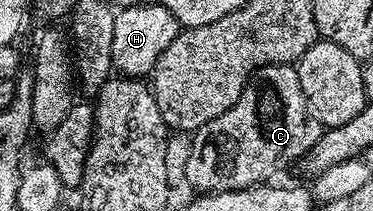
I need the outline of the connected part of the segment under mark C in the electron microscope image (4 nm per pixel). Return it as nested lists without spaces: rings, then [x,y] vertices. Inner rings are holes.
[[[272,63],[253,71],[248,84],[242,89],[238,101],[226,109],[214,121],[206,121],[192,135],[192,152],[186,165],[186,183],[196,193],[244,190],[256,184],[267,184],[283,167],[303,159],[304,155],[318,141],[322,124],[312,116],[298,73],[291,63]]]

